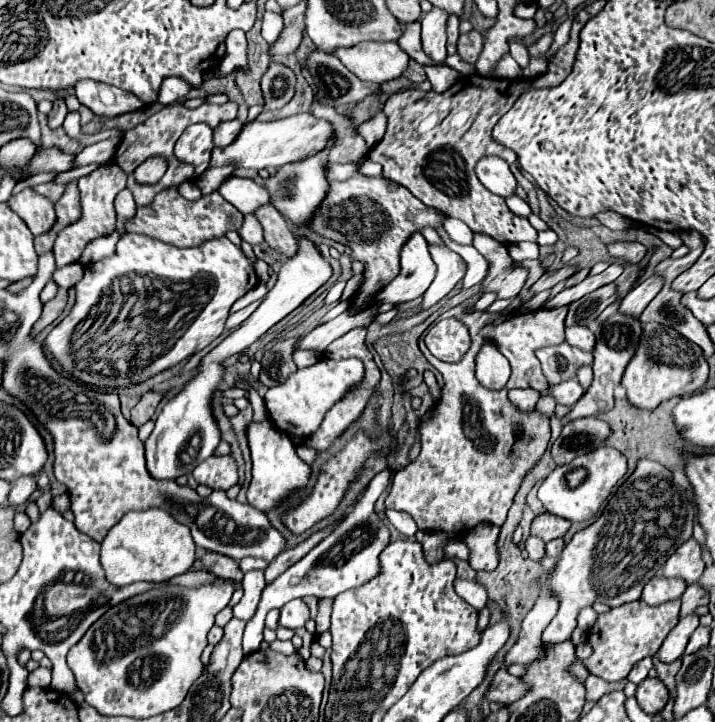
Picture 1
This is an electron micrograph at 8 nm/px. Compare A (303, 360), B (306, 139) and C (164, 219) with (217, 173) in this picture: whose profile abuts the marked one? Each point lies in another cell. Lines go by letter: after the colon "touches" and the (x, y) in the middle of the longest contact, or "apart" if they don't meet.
A: apart
B: touches (223, 165)
C: touches (209, 193)

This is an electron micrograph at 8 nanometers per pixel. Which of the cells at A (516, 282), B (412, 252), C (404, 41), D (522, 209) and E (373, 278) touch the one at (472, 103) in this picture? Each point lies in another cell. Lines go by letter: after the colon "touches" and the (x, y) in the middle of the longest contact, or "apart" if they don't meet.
A: touches (491, 237)
B: apart
C: apart
D: touches (511, 211)
E: touches (415, 196)

